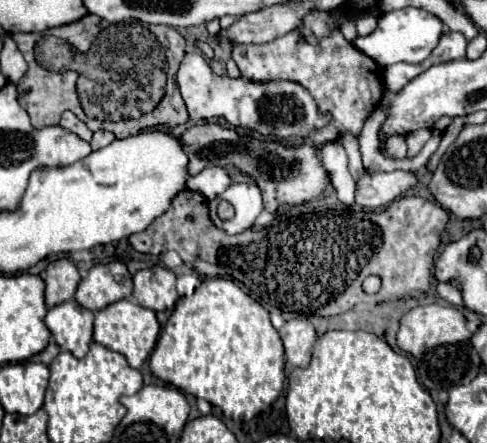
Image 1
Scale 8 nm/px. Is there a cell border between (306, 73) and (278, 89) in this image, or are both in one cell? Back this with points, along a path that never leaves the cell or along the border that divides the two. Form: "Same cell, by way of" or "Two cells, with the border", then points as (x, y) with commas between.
Two cells, with the border (240, 75), (255, 82), (268, 82), (271, 80), (298, 82), (315, 98), (320, 111), (332, 114), (331, 122)

